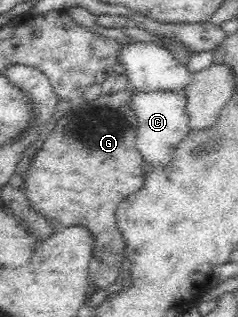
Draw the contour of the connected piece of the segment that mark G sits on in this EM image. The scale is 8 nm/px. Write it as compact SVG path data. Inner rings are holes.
M124 88L108 95L100 94L93 100L72 102L69 111L60 117L50 135L31 158L24 173L24 180L18 187L26 195L28 204L46 216L58 221L61 226L82 224L94 234L94 251L88 265L88 278L95 289L106 289L118 280L118 273L122 270L124 255L124 238L120 233L116 213L120 202L126 197L139 191L144 184L142 167L143 157L138 153L136 143L137 119L132 108L132 88Z

